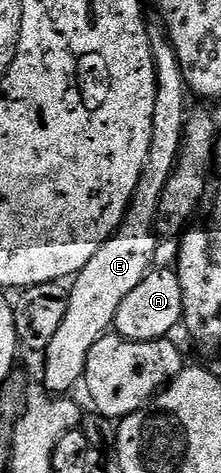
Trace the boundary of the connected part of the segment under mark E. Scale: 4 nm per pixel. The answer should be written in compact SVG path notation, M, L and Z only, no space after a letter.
M153 24L149 28L148 38L152 44L156 68L154 127L150 139L150 151L146 155L138 187L128 204L122 223L112 237L106 239L106 243L98 247L98 251L94 251L94 259L90 259L90 263L86 263L86 267L82 267L82 271L76 274L68 289L66 319L62 319L62 327L58 327L54 339L50 339L48 346L42 350L44 357L42 384L53 395L72 393L71 389L83 378L86 355L90 355L90 347L94 347L94 343L98 343L98 339L113 328L122 299L126 299L126 295L130 295L130 291L134 291L134 287L142 283L142 279L154 265L152 256L156 253L157 230L154 228L156 212L160 206L162 191L172 178L176 158L180 155L184 119L190 111L190 104L188 105L190 90L184 81L184 72L178 63L178 55L163 24Z

